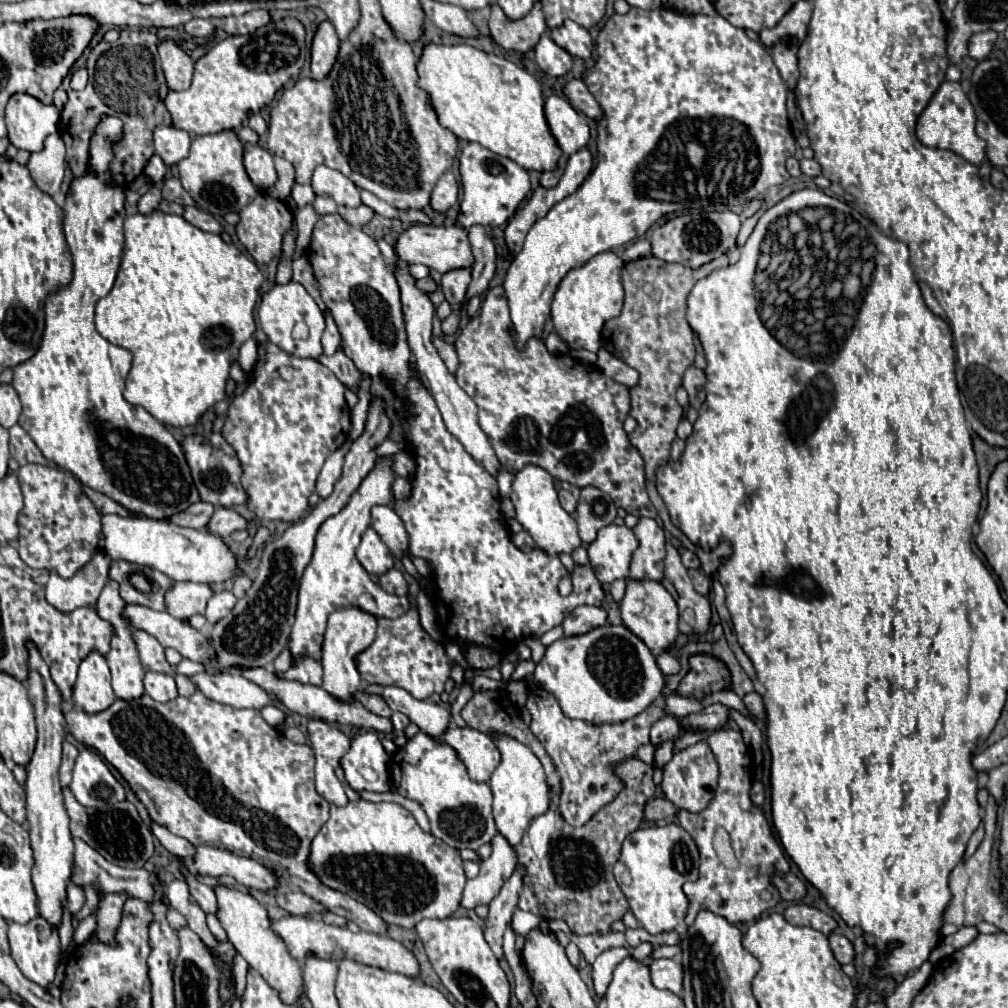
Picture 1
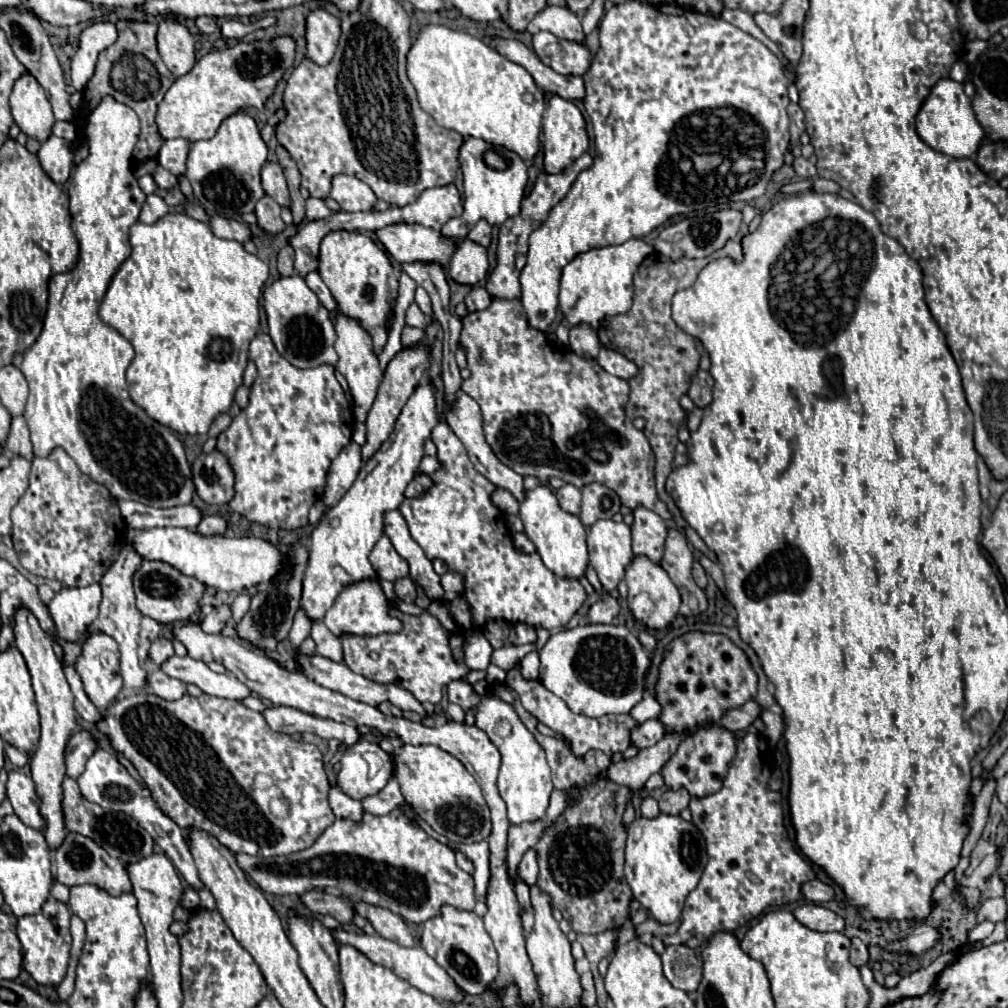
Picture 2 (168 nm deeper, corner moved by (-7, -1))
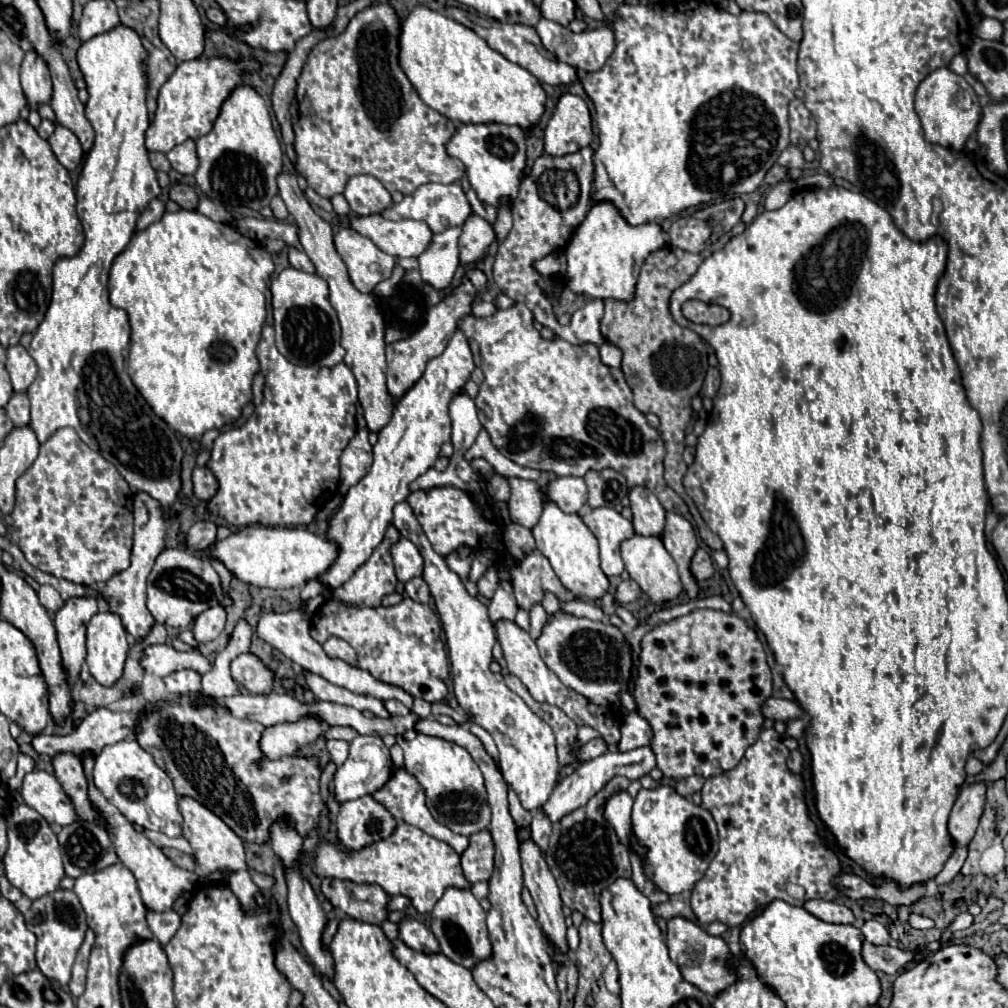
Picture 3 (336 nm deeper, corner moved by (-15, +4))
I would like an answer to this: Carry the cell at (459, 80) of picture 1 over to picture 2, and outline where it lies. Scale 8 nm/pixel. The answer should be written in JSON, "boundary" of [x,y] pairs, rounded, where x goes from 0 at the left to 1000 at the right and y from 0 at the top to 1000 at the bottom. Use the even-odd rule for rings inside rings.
{"boundary":[[[425,25],[415,33],[415,39],[405,53],[405,76],[413,86],[417,106],[427,112],[437,126],[450,128],[458,136],[474,136],[488,144],[508,148],[520,160],[532,156],[538,132],[538,112],[542,106],[540,92],[536,92],[528,74],[520,66],[508,63],[490,47],[466,37],[464,33],[448,31],[437,25]]]}

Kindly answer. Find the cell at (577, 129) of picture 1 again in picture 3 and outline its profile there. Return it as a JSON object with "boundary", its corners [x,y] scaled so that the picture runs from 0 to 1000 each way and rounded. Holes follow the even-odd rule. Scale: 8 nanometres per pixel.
{"boundary":[[[560,93],[540,129],[542,153],[560,155],[585,145],[589,137],[585,109],[575,95]]]}

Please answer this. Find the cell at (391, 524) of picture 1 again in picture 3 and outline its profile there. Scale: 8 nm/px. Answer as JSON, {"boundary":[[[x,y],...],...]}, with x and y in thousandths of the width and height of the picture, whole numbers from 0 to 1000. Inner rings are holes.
{"boundary":[[[395,498],[391,502],[391,516],[389,520],[395,524],[395,528],[411,538],[417,544],[417,550],[421,552],[421,569],[429,593],[433,597],[438,623],[444,637],[444,649],[448,657],[448,675],[450,675],[450,687],[454,698],[460,702],[464,712],[472,718],[476,718],[486,730],[490,732],[494,746],[496,746],[496,760],[500,774],[510,782],[514,788],[518,800],[522,804],[534,804],[542,798],[544,790],[548,788],[548,782],[554,776],[554,752],[552,752],[552,736],[548,722],[536,714],[522,698],[520,694],[504,685],[500,679],[500,673],[496,669],[486,667],[488,657],[488,641],[492,637],[490,621],[484,613],[482,601],[468,593],[454,569],[450,569],[440,554],[433,550],[425,538],[425,534],[419,528],[417,518],[413,516],[409,504],[403,498]]]}

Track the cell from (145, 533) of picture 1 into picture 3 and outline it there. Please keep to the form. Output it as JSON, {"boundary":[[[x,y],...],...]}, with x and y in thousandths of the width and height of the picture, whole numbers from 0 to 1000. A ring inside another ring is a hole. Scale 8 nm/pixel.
{"boundary":[[[244,522],[220,538],[206,544],[206,554],[216,554],[222,562],[248,581],[292,583],[319,571],[333,556],[335,544],[323,532],[315,532],[304,524],[264,524]]]}

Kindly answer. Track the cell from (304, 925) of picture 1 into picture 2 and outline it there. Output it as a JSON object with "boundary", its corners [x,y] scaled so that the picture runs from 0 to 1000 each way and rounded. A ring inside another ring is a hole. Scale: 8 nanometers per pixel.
{"boundary":[[[329,922],[327,924],[333,938],[349,938],[353,939],[357,945],[361,945],[369,955],[375,955],[387,963],[391,963],[395,969],[403,971],[407,977],[411,977],[413,981],[437,991],[437,993],[456,993],[458,991],[458,983],[452,979],[452,975],[442,967],[442,963],[429,951],[425,949],[425,945],[413,938],[413,939],[397,939],[393,934],[381,932],[377,928],[363,928],[363,926],[349,926],[349,924],[341,924],[341,922]]]}

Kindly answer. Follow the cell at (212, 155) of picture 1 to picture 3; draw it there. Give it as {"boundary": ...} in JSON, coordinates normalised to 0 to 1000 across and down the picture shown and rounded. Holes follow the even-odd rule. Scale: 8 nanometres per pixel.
{"boundary":[[[236,83],[218,105],[210,129],[194,139],[198,165],[194,183],[212,200],[226,208],[258,208],[274,194],[274,175],[280,171],[280,147],[272,133],[268,111],[262,97],[244,83]]]}

